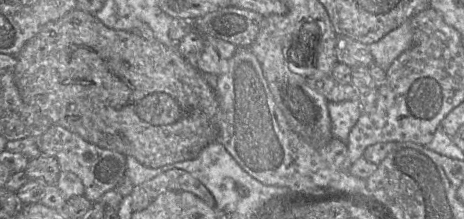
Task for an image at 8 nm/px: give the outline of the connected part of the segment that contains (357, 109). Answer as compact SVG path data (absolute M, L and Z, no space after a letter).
M360 100L328 101L328 110L332 122L333 136L347 142L351 129L363 113Z

